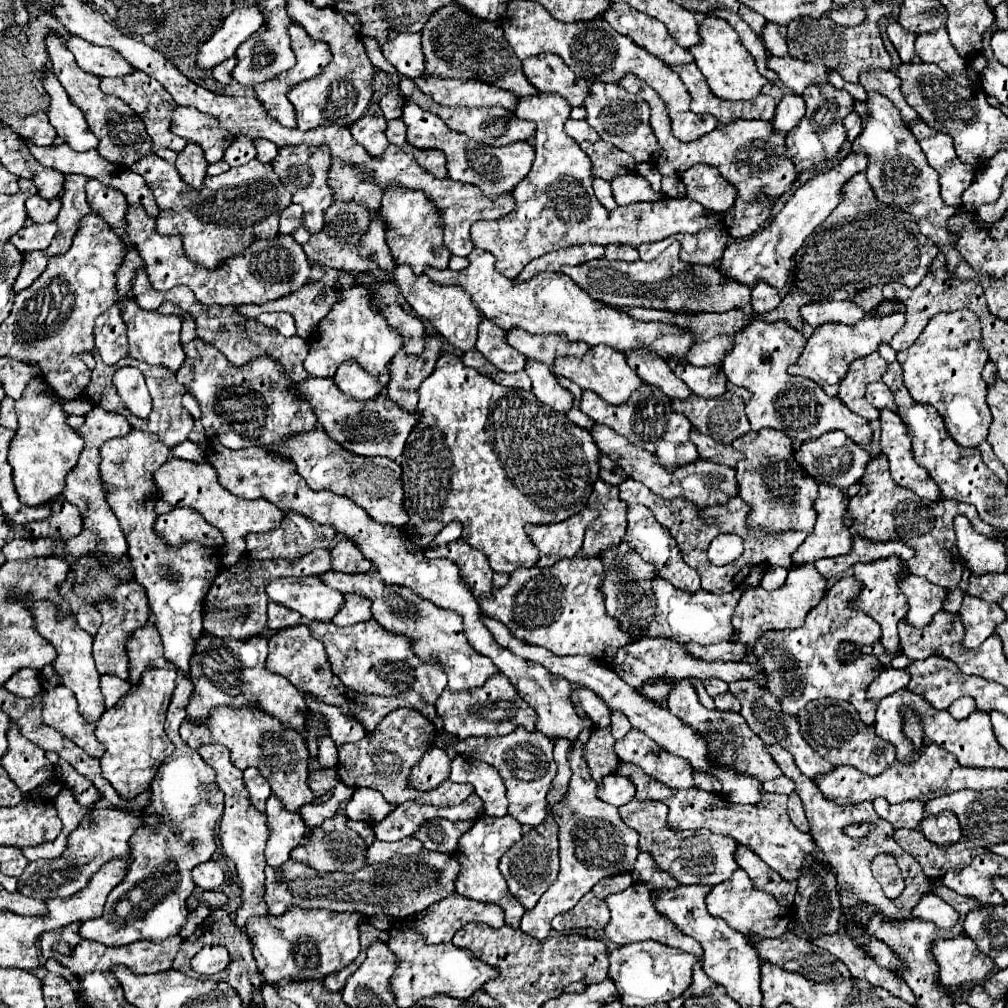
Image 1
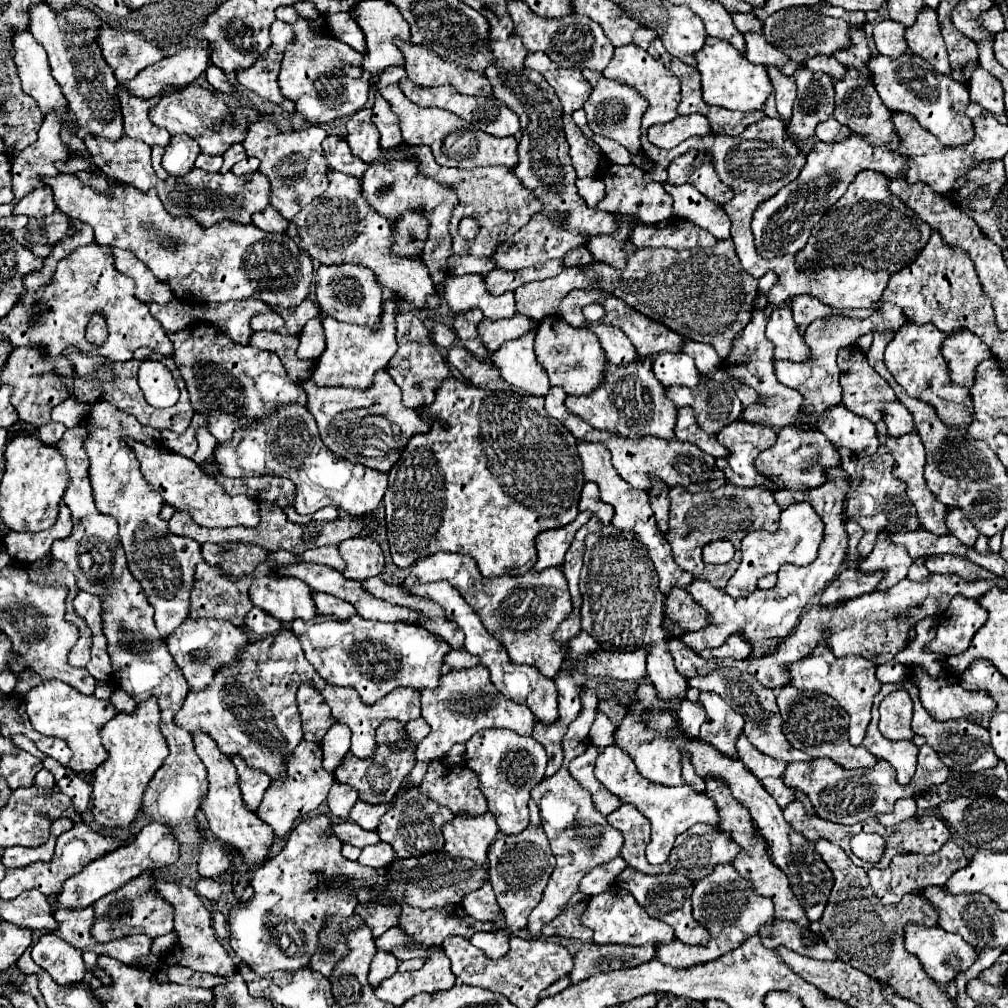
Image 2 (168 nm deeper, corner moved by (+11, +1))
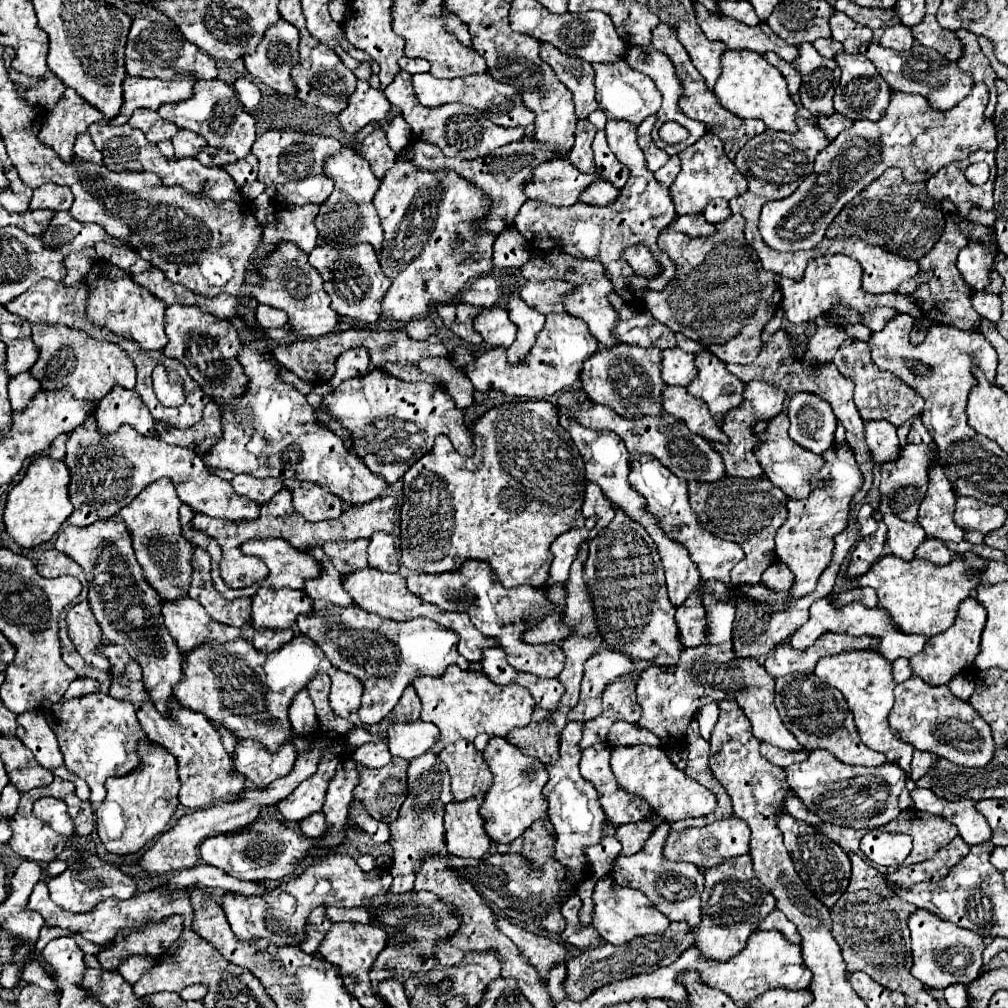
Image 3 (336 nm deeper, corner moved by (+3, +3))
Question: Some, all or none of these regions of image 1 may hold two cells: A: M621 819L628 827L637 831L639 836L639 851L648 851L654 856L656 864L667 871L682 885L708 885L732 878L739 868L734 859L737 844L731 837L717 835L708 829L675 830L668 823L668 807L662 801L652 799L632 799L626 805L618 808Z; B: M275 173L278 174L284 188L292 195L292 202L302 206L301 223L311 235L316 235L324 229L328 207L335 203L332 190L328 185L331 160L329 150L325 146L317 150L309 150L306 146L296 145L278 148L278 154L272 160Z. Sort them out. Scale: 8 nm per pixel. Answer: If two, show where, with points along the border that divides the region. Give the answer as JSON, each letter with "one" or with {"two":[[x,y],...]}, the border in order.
{"A":"one","B":"one"}

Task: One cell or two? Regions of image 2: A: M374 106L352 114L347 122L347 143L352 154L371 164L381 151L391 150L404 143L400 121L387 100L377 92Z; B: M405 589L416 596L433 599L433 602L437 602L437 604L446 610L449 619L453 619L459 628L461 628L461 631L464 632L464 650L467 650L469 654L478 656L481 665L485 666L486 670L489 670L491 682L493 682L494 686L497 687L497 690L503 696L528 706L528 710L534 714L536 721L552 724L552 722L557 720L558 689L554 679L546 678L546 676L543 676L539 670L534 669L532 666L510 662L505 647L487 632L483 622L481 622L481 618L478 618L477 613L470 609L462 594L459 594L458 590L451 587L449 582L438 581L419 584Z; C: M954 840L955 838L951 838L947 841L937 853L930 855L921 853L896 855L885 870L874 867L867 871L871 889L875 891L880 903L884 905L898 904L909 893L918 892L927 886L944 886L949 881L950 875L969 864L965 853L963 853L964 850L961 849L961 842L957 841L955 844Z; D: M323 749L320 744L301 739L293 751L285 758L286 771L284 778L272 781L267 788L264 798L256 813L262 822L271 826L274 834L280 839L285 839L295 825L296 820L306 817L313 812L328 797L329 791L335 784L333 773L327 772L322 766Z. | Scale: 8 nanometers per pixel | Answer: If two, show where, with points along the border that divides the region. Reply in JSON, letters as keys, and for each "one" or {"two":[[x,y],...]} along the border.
{"A":{"two":[[372,110],[371,119],[378,129],[378,146],[382,150]]},"B":"one","C":"one","D":"one"}

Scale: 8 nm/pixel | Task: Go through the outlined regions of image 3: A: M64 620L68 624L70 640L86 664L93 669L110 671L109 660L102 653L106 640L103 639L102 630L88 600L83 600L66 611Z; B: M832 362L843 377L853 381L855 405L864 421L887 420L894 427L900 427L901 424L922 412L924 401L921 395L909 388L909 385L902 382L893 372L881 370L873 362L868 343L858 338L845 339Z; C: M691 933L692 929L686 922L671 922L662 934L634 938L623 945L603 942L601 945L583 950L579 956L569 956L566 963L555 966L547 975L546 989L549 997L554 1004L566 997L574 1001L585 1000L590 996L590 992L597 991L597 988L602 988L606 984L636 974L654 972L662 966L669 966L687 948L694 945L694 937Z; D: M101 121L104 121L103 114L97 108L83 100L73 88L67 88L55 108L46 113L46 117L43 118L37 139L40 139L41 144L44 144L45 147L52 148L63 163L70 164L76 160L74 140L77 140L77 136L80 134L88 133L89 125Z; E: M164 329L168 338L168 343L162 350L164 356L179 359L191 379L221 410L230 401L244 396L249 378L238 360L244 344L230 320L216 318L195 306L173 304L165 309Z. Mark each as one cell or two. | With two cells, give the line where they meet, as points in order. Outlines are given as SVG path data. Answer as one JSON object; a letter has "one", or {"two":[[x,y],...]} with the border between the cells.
{"A":"one","B":"one","C":{"two":[[566,963],[566,976],[563,984],[566,996]]},"D":"one","E":"one"}

